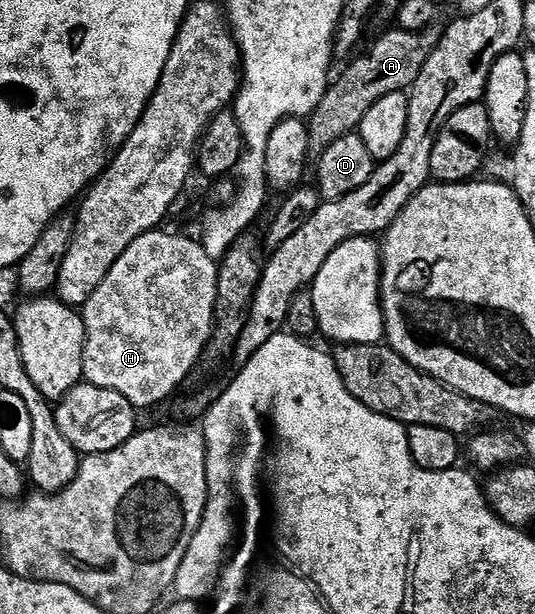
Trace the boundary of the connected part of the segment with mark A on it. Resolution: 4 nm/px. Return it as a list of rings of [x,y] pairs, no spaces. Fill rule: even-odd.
[[[433,23],[422,31],[406,31],[399,27],[391,27],[361,57],[353,56],[348,66],[340,73],[340,78],[329,84],[326,95],[322,95],[322,103],[314,107],[314,111],[306,119],[309,133],[309,154],[318,155],[342,139],[342,135],[350,135],[359,130],[362,119],[378,99],[386,99],[386,95],[408,93],[412,85],[422,75],[422,67],[426,67],[426,59],[436,50],[442,32],[441,26]]]

